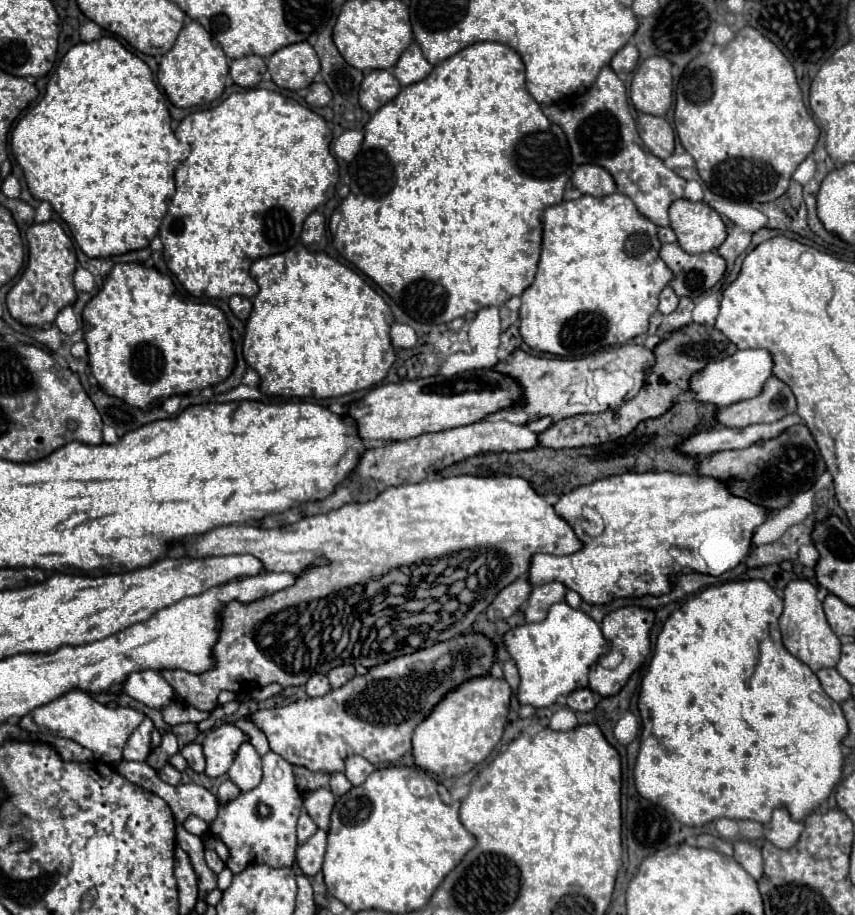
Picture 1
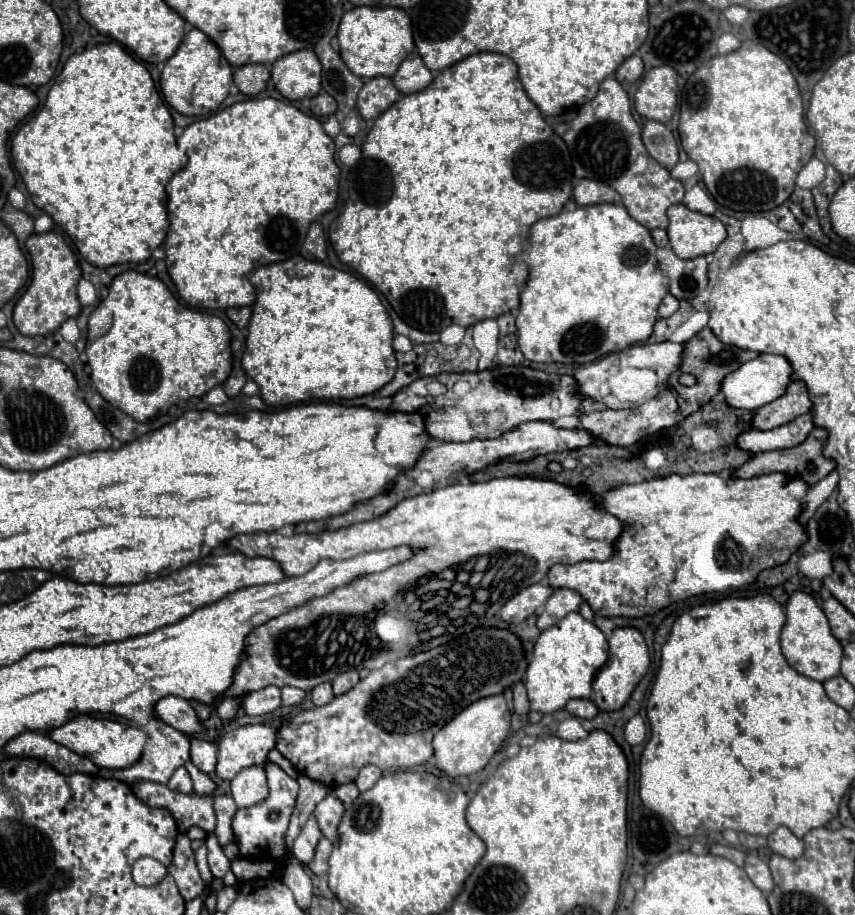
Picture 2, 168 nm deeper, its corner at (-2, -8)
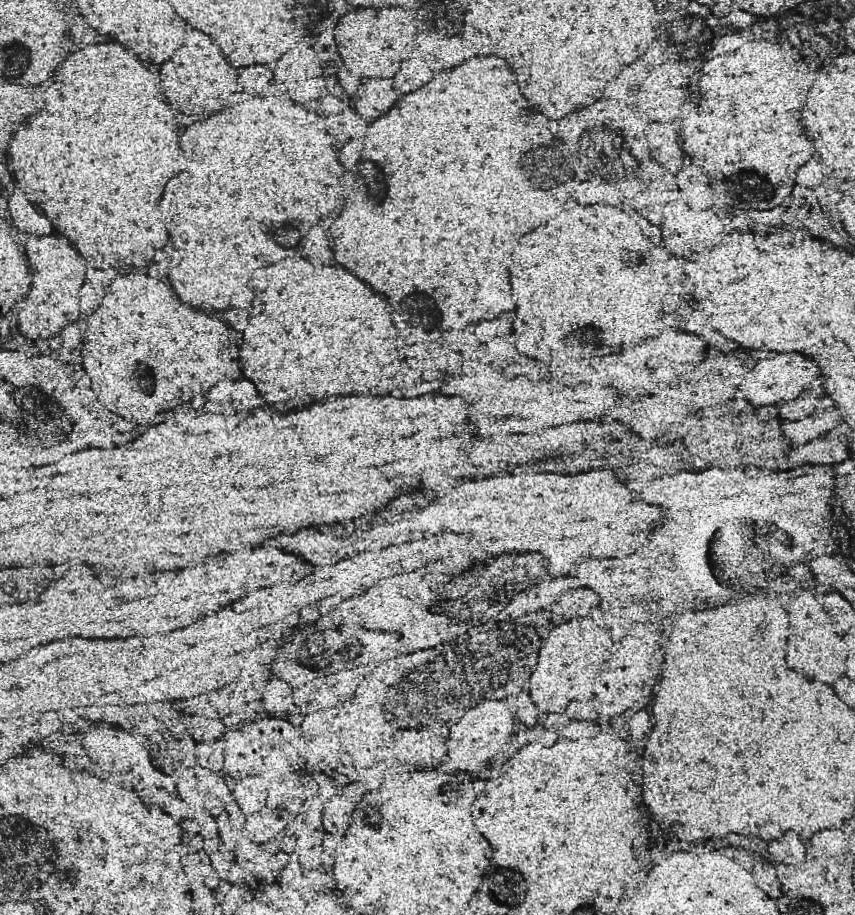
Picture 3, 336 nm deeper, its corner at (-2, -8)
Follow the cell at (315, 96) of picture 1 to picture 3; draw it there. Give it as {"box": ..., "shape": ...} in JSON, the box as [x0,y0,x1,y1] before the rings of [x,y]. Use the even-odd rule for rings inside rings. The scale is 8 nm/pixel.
{"box":[319,94,341,116],"shape":[[[323,94],[323,96],[319,98],[319,104],[321,104],[321,114],[323,114],[323,116],[341,114],[341,100],[337,100],[337,98],[331,96],[331,94]]]}

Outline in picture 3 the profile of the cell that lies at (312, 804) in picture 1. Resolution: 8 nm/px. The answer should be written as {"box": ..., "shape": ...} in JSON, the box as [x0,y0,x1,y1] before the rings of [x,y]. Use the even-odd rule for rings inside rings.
{"box":[323,796,355,838],"shape":[[[331,796],[323,804],[323,830],[333,838],[341,838],[345,834],[353,810],[355,804],[345,796]]]}

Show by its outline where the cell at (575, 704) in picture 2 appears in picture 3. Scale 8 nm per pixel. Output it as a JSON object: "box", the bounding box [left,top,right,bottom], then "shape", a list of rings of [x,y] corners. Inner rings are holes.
{"box":[561,700,597,720],"shape":[[[569,700],[569,704],[565,704],[561,714],[569,720],[593,720],[593,718],[597,718],[595,710],[583,700]]]}

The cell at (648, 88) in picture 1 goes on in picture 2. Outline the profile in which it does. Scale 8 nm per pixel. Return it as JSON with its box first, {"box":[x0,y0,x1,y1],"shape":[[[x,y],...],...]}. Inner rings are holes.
{"box":[633,66,677,122],"shape":[[[657,66],[645,72],[633,102],[639,116],[669,122],[677,106],[677,72],[671,66]]]}

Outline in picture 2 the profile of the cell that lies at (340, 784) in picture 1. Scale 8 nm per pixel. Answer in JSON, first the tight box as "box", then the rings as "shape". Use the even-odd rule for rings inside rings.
{"box":[333,784,359,806],"shape":[[[341,784],[341,786],[337,786],[337,788],[333,790],[333,794],[335,794],[345,806],[349,806],[349,804],[359,796],[359,790],[357,790],[355,784]]]}

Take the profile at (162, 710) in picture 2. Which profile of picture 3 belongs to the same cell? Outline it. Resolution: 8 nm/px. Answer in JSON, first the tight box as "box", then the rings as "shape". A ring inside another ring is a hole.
{"box":[187,716,221,744],"shape":[[[201,716],[189,718],[189,720],[187,720],[187,728],[189,728],[189,732],[191,732],[193,742],[211,744],[211,742],[215,742],[217,738],[221,738],[221,732],[217,730],[215,722],[209,720],[209,718],[201,718]]]}

